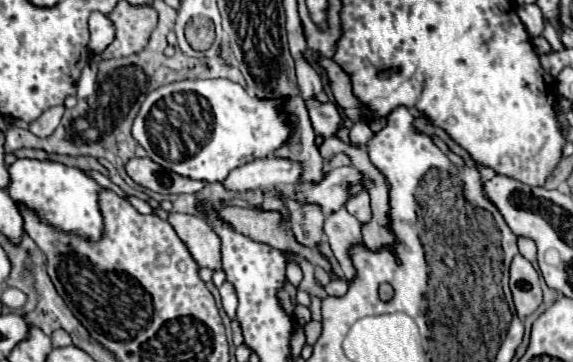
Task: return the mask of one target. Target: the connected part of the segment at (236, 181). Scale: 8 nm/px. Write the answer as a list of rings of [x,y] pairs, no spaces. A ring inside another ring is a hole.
[[[270,154],[262,160],[252,160],[250,164],[244,164],[242,168],[230,172],[230,176],[224,180],[224,186],[236,192],[272,190],[300,182],[302,172],[304,170],[300,162]]]

